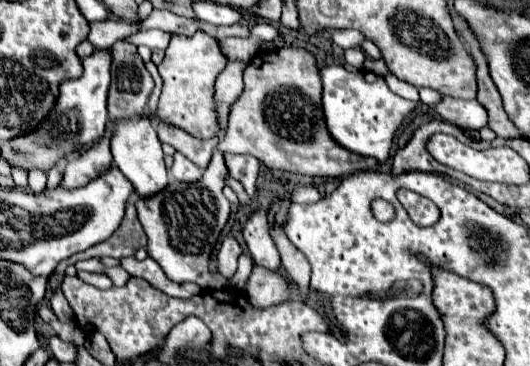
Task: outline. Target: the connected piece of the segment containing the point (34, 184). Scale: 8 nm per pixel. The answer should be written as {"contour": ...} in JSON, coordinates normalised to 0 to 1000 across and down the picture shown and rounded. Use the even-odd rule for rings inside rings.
{"contour":[[[70,462],[55,467],[55,511],[62,527],[81,522],[85,505],[89,505],[89,473],[85,467],[70,467]]]}

